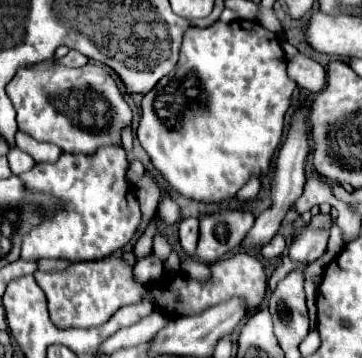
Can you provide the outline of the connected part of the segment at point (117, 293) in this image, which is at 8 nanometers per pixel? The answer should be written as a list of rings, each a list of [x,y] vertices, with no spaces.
[[[108,257],[100,261],[80,261],[72,263],[64,273],[42,273],[36,271],[34,279],[48,297],[50,319],[58,329],[68,327],[100,327],[104,325],[114,311],[124,305],[136,303],[142,299],[146,285],[134,281],[132,267],[126,265],[120,257]]]

